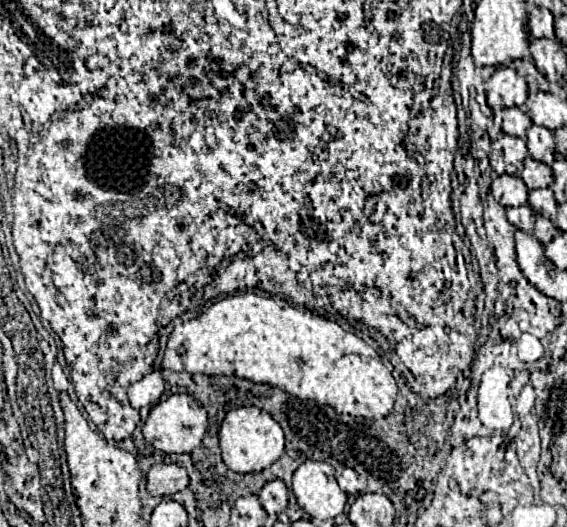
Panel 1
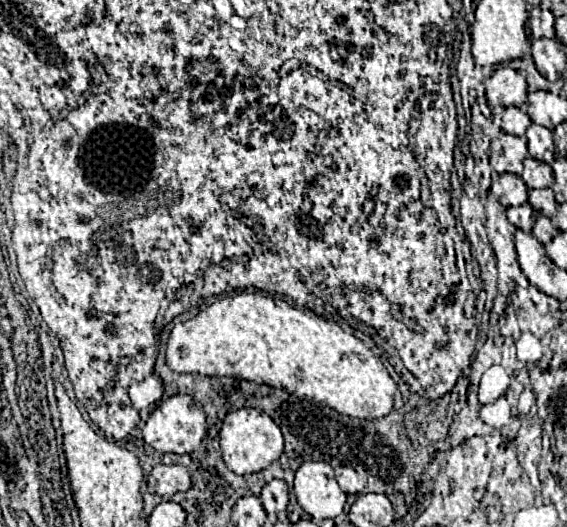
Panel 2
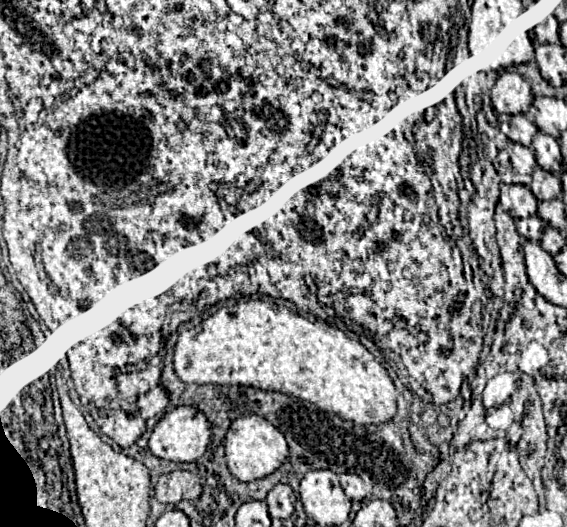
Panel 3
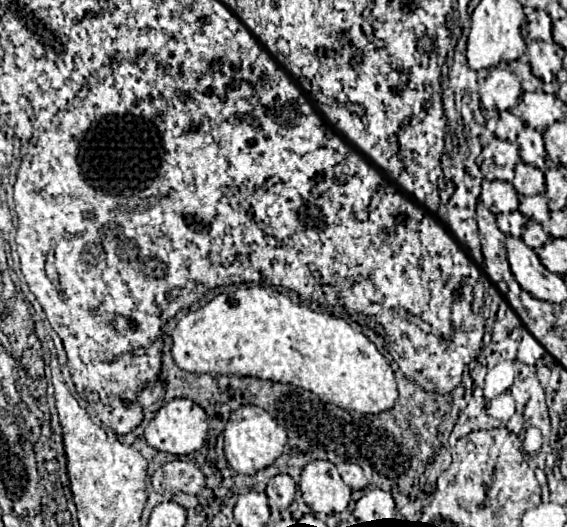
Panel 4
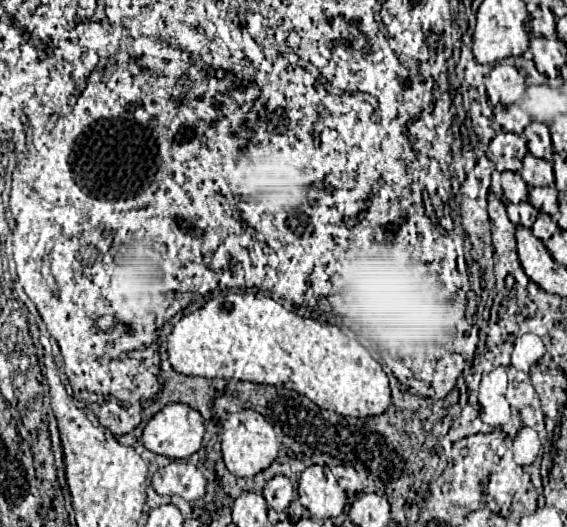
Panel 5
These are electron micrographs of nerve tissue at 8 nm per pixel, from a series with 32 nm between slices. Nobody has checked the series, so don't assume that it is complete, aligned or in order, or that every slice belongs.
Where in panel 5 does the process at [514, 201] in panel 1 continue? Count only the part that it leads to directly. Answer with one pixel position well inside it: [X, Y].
[514, 190]

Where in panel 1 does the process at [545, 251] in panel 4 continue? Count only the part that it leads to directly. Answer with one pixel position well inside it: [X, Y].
[566, 251]

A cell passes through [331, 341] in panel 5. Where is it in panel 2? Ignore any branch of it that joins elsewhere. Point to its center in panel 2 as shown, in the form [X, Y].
[257, 337]

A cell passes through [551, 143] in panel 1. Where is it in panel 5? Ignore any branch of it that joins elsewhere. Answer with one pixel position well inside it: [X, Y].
[540, 143]

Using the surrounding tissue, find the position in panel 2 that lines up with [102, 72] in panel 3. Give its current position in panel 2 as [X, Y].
[107, 79]

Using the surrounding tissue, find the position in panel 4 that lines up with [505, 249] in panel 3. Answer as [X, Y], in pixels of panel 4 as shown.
[487, 246]

